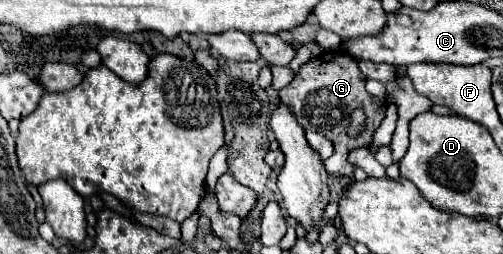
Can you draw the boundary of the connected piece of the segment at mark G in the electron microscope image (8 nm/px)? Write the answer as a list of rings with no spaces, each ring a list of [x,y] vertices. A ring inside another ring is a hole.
[[[327,52],[303,64],[299,72],[295,74],[295,78],[291,80],[291,84],[279,92],[279,98],[281,102],[289,104],[295,118],[305,130],[315,130],[333,142],[335,152],[329,160],[325,160],[325,170],[329,174],[341,174],[349,178],[353,176],[353,166],[347,162],[347,154],[353,148],[369,146],[375,130],[379,128],[379,124],[383,122],[387,114],[387,102],[371,96],[365,90],[365,76],[359,72],[355,58],[349,54],[337,54],[337,52]],[[355,108],[363,108],[367,112],[367,128],[363,136],[357,136],[357,140],[351,140],[345,132],[345,126],[347,126],[347,116],[351,116]]]

